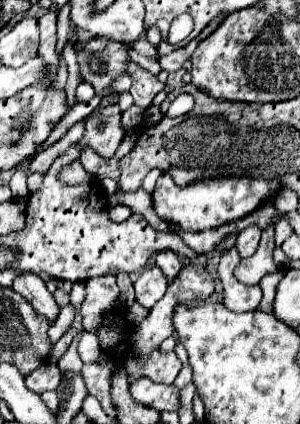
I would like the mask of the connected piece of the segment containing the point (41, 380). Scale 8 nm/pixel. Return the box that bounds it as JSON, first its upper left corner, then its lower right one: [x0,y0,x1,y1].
[25,363,61,393]

